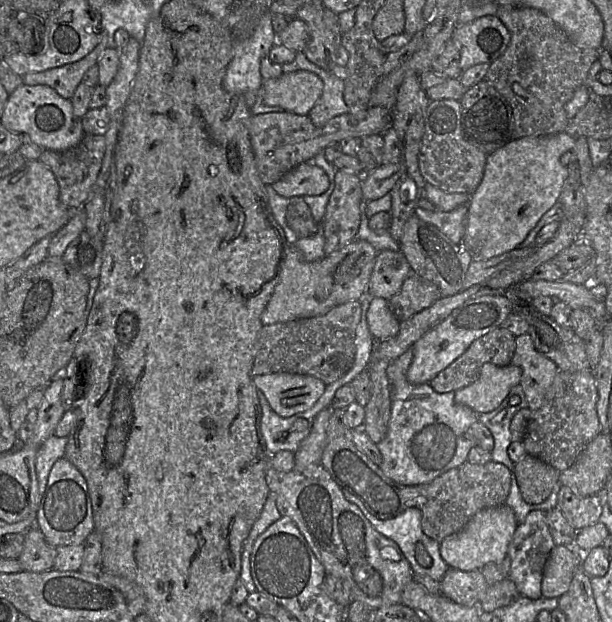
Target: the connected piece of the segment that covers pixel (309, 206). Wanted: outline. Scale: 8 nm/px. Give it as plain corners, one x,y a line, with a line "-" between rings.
334,180
330,182
329,188
320,195
289,198
286,220
298,238
311,236
322,226
323,214
325,214
333,190

